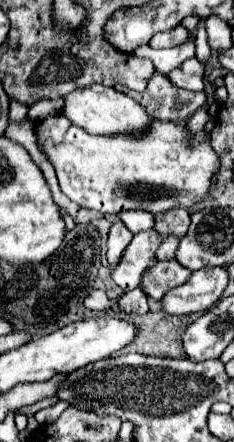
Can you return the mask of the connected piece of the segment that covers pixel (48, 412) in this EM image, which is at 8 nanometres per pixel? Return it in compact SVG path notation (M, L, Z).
M59 400L54 406L38 411L34 417L41 426L51 424L59 418L60 414L62 414L68 406L70 406L68 402Z

